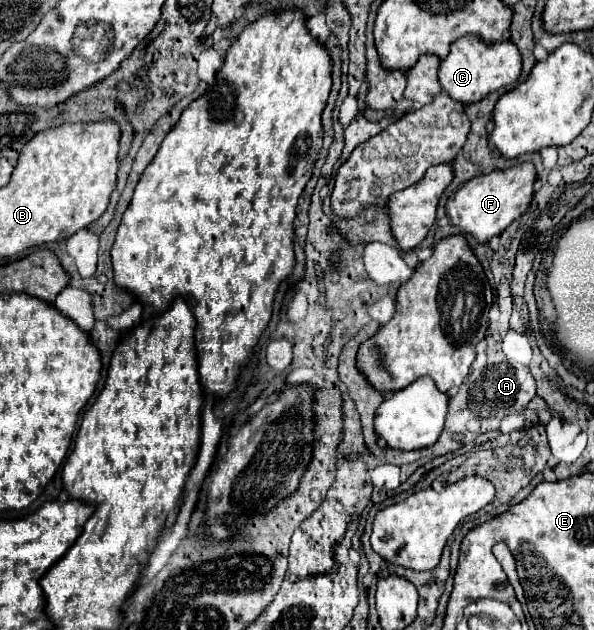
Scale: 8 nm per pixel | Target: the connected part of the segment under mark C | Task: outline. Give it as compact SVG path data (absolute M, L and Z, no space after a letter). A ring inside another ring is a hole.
M462 37L450 45L450 53L444 61L440 61L438 67L438 81L442 89L454 99L464 105L482 101L488 93L508 87L516 83L520 77L522 57L518 57L518 49L510 45L510 41L494 43L494 45L482 45L478 37Z

